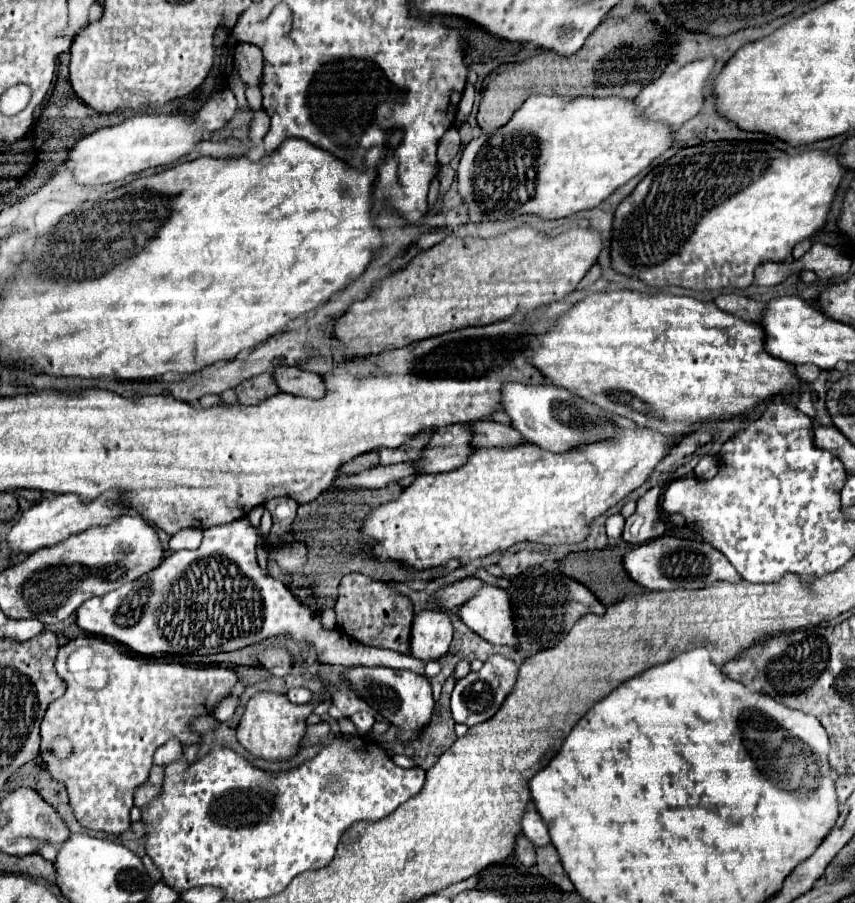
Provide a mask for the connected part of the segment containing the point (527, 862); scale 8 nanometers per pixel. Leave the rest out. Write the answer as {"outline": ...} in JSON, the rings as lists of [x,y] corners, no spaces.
{"outline":[[[526,836],[516,838],[514,858],[518,862],[522,862],[524,866],[534,866],[534,844],[530,844],[530,840],[526,840]]]}

